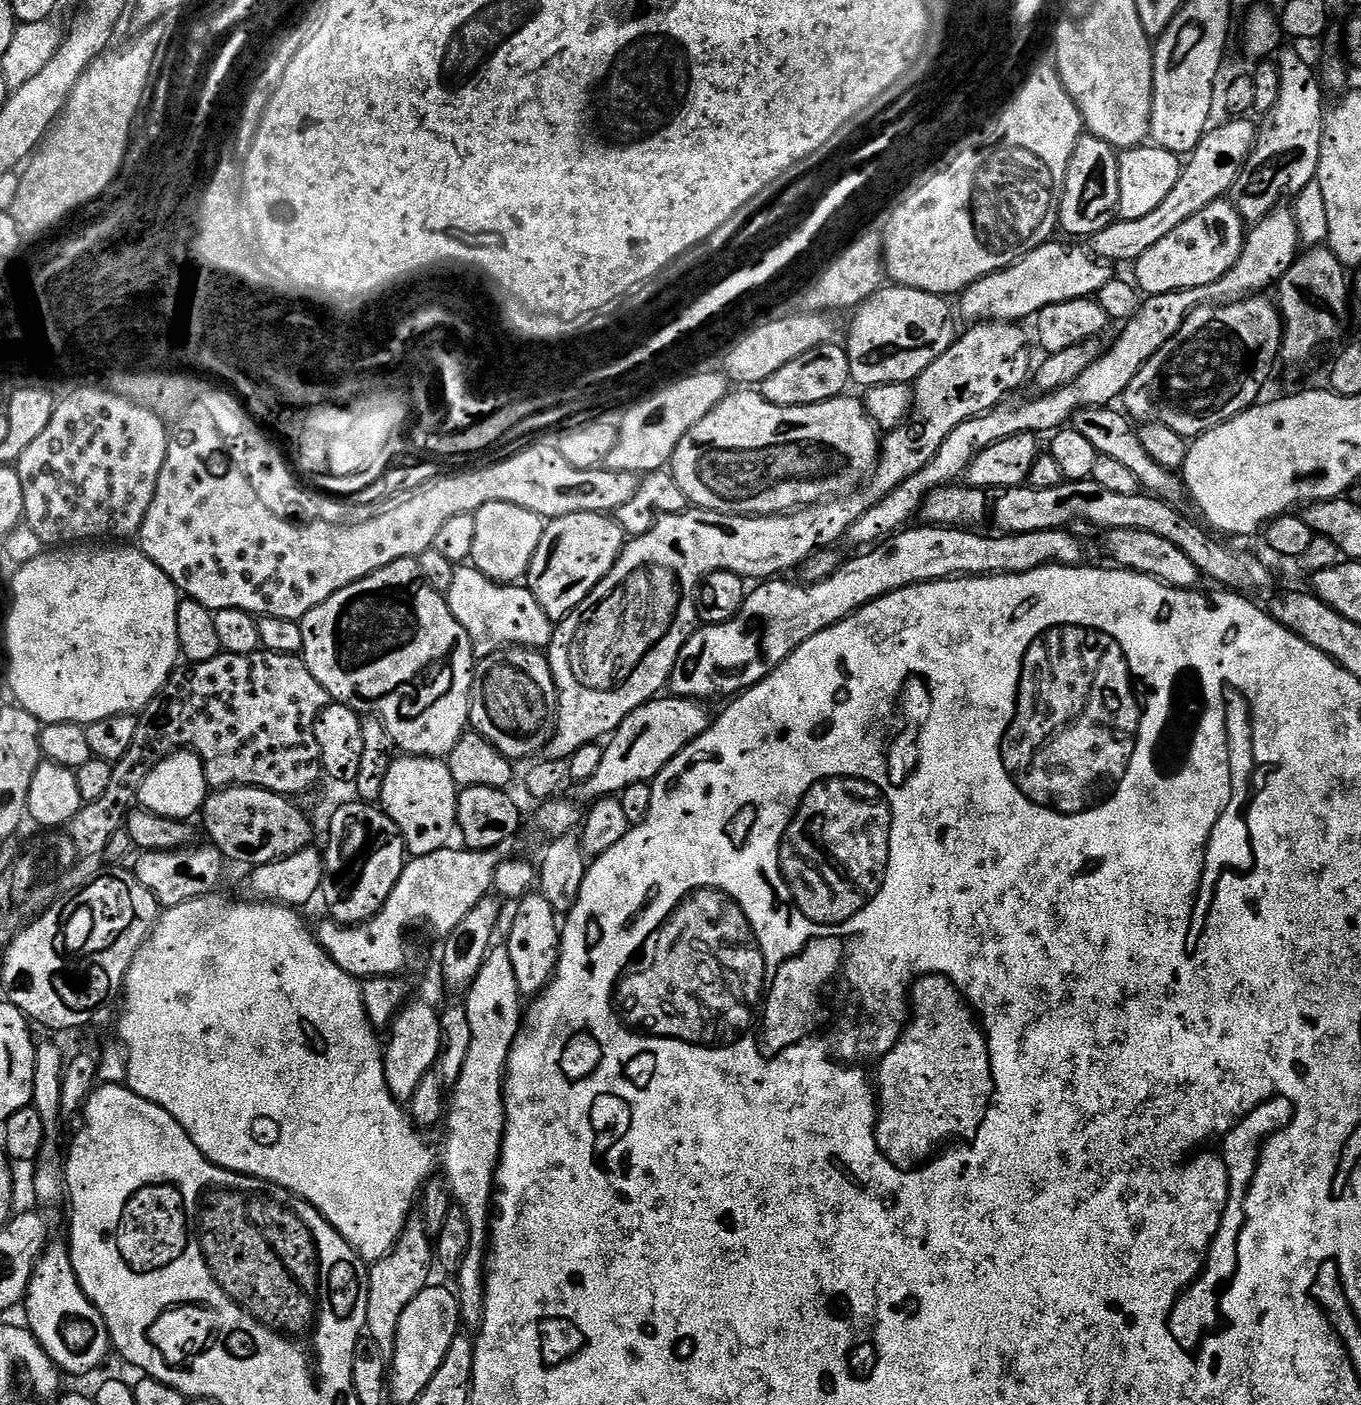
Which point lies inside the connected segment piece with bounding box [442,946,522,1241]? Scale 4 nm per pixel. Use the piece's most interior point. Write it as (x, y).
(476, 1121)

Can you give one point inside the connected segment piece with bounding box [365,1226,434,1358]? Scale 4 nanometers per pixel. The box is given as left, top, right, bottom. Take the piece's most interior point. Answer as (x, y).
(393, 1281)

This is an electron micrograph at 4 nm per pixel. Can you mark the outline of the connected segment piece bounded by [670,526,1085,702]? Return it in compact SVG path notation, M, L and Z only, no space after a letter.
M909 526L894 536L888 537L887 540L875 545L871 550L865 551L863 554L856 554L853 560L845 559L837 568L832 576L828 576L824 580L819 580L813 584L807 582L799 582L800 584L791 584L788 578L769 578L763 582L757 583L756 588L747 593L744 598L744 605L740 607L735 616L732 616L726 622L721 624L704 624L697 627L692 635L688 637L687 642L682 646L682 650L678 654L678 658L674 662L674 670L672 671L672 679L670 688L675 695L689 700L707 701L707 696L728 696L735 697L746 688L753 688L758 682L762 682L762 678L766 678L776 669L779 664L787 658L791 652L798 650L798 646L802 646L802 642L806 642L814 634L818 634L822 630L826 630L830 626L834 626L838 622L842 622L847 616L853 616L859 608L865 608L870 602L874 602L878 598L882 598L886 594L890 594L899 588L905 588L911 584L925 584L931 580L950 580L961 576L994 576L1006 572L1028 572L1032 568L1041 568L1044 564L1071 564L1080 566L1085 563L1084 560L1084 544L1076 536L1071 536L1071 531L1055 528L1054 530L1038 530L1037 532L1014 532L1011 534L995 534L996 536L979 536L979 531L969 530L968 528L945 528L943 526L924 526L928 528L916 528L917 526Z

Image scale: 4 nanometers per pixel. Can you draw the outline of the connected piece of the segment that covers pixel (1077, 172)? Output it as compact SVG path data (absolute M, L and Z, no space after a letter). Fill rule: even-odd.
M1091 134L1081 135L1074 146L1070 166L1064 175L1064 189L1060 192L1058 228L1061 233L1091 238L1117 219L1119 161L1117 149Z

